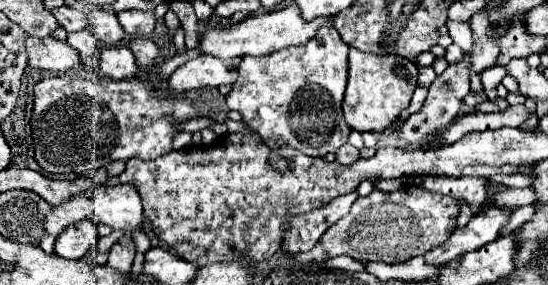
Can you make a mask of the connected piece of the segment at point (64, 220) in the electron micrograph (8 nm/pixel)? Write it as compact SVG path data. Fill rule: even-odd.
M85 194L73 196L73 200L67 200L65 204L51 208L51 212L45 216L45 226L43 226L45 234L39 242L39 248L47 254L55 254L54 244L57 236L69 224L75 224L75 222L91 218L91 216L93 216L93 204L91 204L91 198Z

